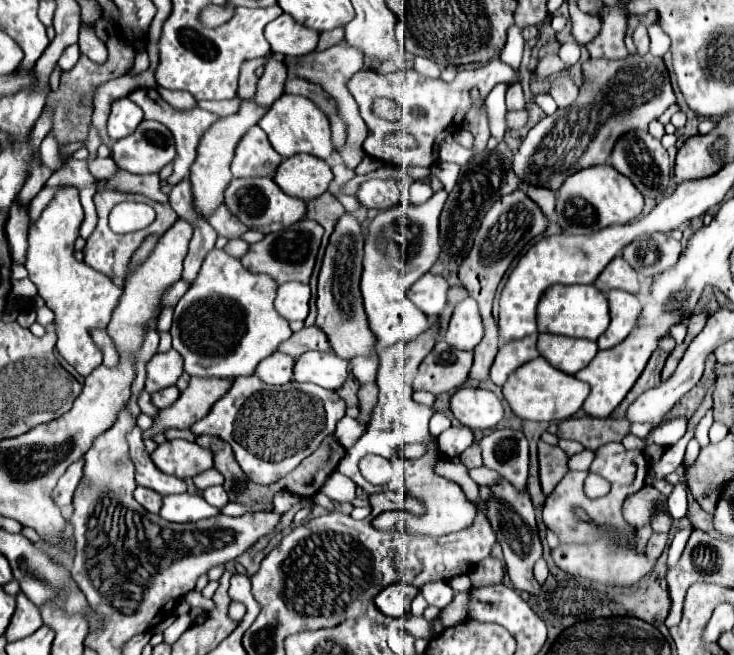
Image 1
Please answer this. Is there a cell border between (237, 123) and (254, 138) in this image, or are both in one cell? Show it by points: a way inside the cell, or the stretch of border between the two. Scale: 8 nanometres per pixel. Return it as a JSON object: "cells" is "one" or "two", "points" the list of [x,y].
{"cells":"two","points":[[233,177],[230,166],[237,143],[252,126],[258,125]]}

